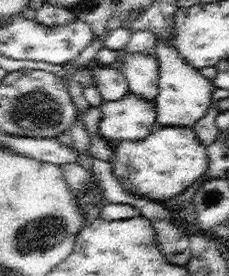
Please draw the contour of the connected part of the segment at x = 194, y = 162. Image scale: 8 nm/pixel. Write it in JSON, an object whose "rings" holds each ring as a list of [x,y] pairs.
{"rings":[[[162,126],[142,141],[121,141],[115,150],[112,171],[117,173],[121,184],[139,194],[139,198],[155,197],[157,201],[173,202],[175,196],[182,194],[189,186],[210,170],[209,146],[203,144],[195,128],[185,126]]]}

